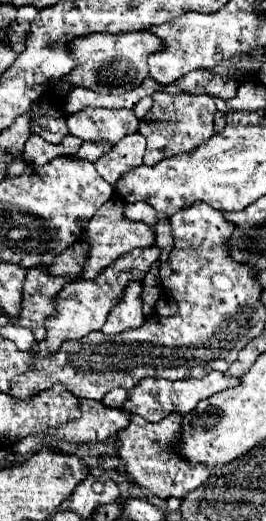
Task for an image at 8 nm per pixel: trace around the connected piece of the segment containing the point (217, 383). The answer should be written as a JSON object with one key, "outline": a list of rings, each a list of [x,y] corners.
{"outline":[[[212,371],[206,377],[200,379],[192,379],[192,381],[160,381],[160,379],[144,379],[136,389],[126,391],[126,389],[112,389],[112,393],[108,393],[102,403],[108,407],[118,407],[118,409],[126,409],[132,411],[134,415],[140,415],[148,421],[160,421],[170,413],[178,413],[178,415],[186,415],[190,413],[202,399],[208,399],[214,393],[220,393],[224,389],[236,387],[240,385],[240,379],[236,377],[228,377],[220,371]]]}

